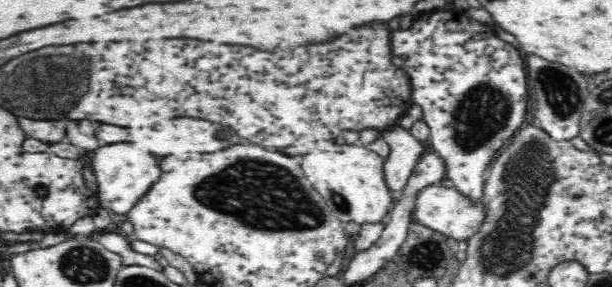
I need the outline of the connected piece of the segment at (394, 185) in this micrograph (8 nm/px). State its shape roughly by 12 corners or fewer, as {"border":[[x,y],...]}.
{"border":[[400,125],[383,130],[388,191],[405,189],[423,145]]}

